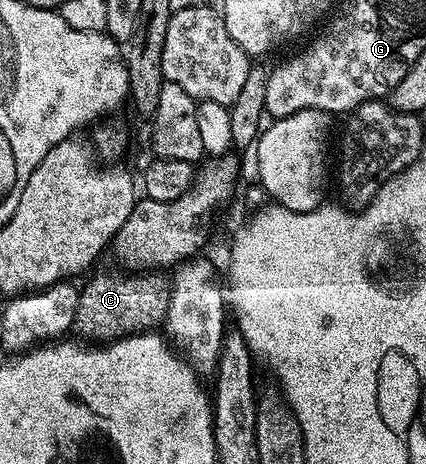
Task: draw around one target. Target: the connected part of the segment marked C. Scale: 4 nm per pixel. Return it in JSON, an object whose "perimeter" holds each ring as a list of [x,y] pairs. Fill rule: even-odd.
{"perimeter":[[[153,270],[132,274],[116,271],[97,272],[81,288],[73,328],[82,341],[112,342],[122,336],[136,336],[156,329],[164,321],[169,305],[170,281]]]}

